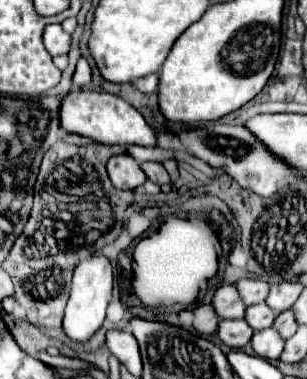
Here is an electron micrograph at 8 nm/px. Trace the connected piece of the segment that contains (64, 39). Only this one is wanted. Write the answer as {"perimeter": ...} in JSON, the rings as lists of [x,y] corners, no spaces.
{"perimeter":[[[48,24],[44,28],[44,46],[50,52],[50,56],[66,54],[70,46],[70,34],[66,34],[60,24]]]}

